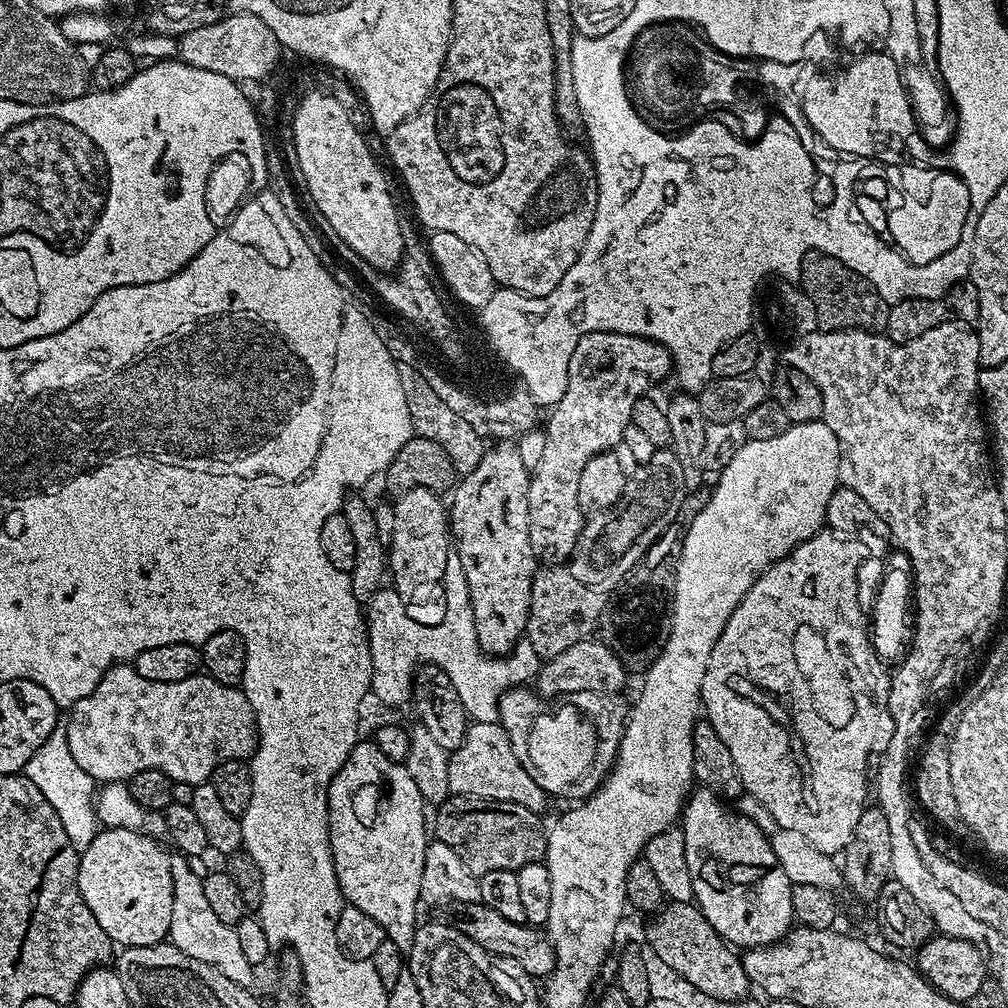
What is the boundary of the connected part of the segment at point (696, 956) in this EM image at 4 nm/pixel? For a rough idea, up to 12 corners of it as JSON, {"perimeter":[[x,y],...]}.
{"perimeter":[[665,903],[646,947],[710,998],[750,985],[737,949],[695,903]]}

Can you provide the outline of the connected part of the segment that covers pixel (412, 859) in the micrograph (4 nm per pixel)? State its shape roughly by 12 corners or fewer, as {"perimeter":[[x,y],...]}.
{"perimeter":[[371,739],[330,782],[340,893],[405,954],[430,843]]}

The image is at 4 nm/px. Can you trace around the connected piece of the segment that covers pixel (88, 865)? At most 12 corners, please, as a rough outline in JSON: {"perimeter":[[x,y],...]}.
{"perimeter":[[104,828],[77,886],[117,945],[161,943],[172,861],[143,831]]}

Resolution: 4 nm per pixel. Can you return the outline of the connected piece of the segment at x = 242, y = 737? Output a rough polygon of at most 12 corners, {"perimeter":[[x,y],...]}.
{"perimeter":[[113,664],[66,738],[96,782],[211,781],[247,761],[239,687]]}

